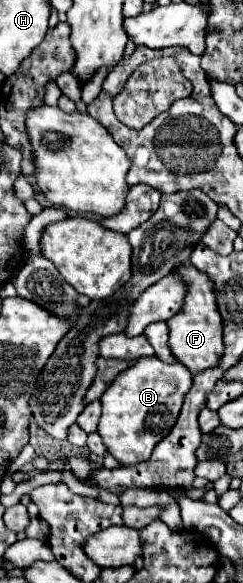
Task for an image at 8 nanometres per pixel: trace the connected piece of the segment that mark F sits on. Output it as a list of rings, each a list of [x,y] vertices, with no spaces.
[[[179,265],[175,273],[187,285],[187,295],[179,313],[167,321],[169,347],[179,363],[183,363],[191,373],[199,373],[217,365],[223,355],[223,319],[217,309],[213,281],[205,273],[199,273],[199,269],[195,269],[193,265]]]

